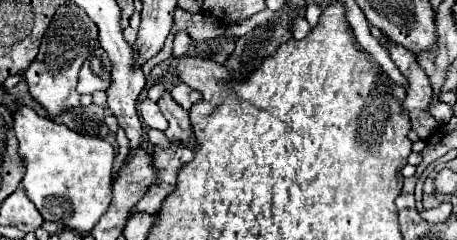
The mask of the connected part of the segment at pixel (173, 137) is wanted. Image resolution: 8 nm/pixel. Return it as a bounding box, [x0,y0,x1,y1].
[158,92,198,150]

